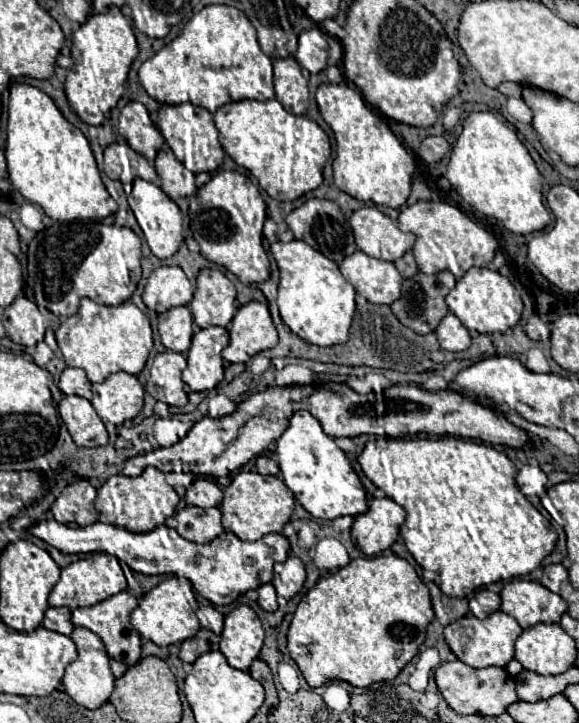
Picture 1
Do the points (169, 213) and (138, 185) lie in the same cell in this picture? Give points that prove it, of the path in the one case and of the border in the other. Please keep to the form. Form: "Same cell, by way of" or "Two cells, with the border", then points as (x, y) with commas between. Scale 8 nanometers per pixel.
Same cell, by way of (155, 210)

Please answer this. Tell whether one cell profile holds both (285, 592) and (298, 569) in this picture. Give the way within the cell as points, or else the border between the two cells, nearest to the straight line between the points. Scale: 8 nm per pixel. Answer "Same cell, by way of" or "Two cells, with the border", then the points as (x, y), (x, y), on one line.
Same cell, by way of (297, 587)

